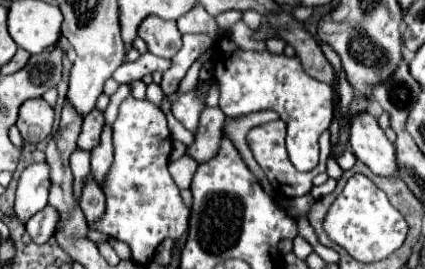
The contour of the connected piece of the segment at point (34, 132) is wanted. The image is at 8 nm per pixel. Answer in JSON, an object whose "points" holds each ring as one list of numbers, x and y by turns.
{"points":[[30,99,22,103,16,127,26,143,38,143,52,131,54,109,44,99]]}

